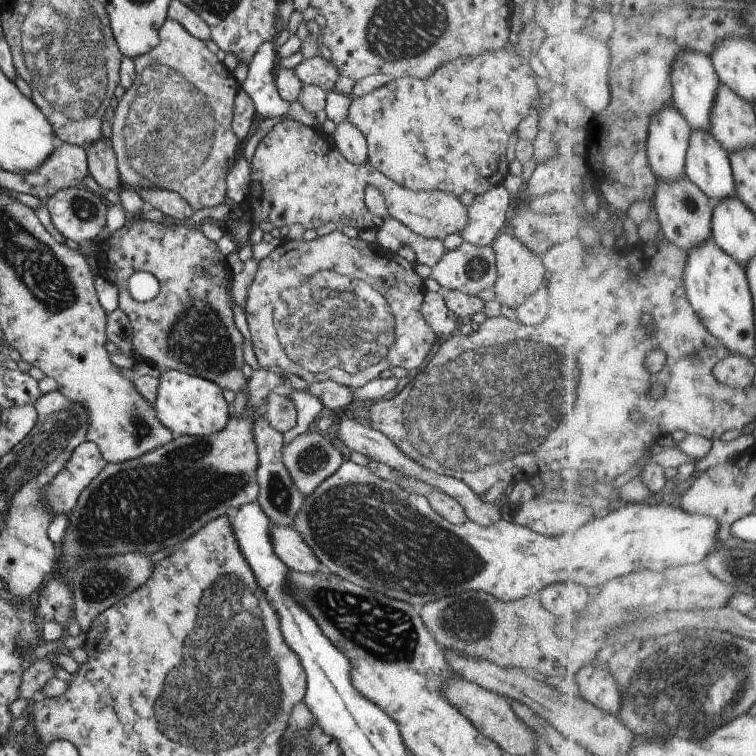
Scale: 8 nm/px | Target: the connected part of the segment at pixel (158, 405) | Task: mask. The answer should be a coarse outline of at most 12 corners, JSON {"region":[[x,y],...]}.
{"region":[[177,370],[158,377],[157,420],[179,436],[221,433],[222,389]]}

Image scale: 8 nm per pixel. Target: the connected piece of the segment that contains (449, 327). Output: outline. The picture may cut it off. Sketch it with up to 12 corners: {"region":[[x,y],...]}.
{"region":[[440,291],[425,292],[419,311],[441,339],[454,332],[456,317]]}

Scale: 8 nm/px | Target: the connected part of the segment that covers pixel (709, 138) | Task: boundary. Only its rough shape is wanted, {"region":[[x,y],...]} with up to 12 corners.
{"region":[[693,130],[688,178],[718,204],[737,196],[731,156]]}

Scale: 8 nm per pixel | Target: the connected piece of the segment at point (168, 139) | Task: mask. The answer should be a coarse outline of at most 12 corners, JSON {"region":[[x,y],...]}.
{"region":[[176,21],[109,110],[121,187],[224,203],[239,88]]}

